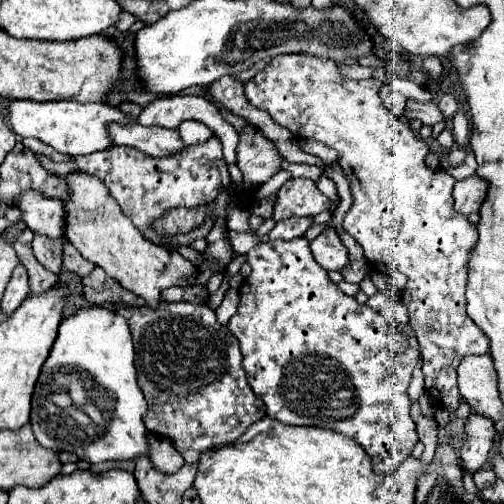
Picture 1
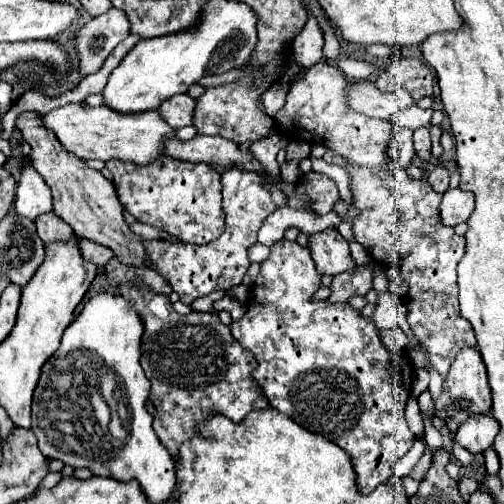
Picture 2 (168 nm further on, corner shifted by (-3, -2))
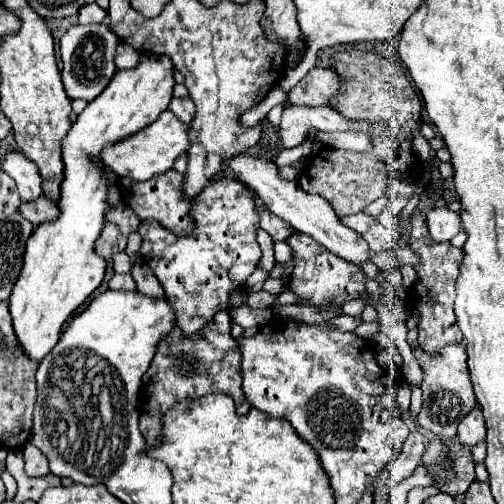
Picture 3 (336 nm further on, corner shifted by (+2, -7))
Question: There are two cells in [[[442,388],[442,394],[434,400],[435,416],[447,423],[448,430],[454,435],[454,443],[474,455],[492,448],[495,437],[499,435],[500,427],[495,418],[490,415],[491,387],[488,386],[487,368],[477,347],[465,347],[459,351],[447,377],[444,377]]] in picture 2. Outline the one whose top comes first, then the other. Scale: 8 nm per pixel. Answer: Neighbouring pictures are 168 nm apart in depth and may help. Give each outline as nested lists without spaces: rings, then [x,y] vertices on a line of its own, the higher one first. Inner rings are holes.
[[[465,347],[457,354],[453,365],[444,377],[443,392],[434,400],[435,416],[445,421],[448,430],[456,433],[457,427],[471,415],[490,414],[492,410],[491,387],[488,386],[487,368],[479,349]]]
[[[490,414],[471,415],[454,433],[454,443],[459,444],[471,454],[481,454],[493,447],[499,435],[499,424]]]

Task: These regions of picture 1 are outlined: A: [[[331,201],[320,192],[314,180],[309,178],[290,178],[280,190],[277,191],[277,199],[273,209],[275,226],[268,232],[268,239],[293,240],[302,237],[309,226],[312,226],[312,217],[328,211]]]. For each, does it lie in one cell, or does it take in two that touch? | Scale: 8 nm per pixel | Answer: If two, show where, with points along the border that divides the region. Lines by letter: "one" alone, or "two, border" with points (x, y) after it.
A: two, border (311, 217), (291, 216), (276, 222)

